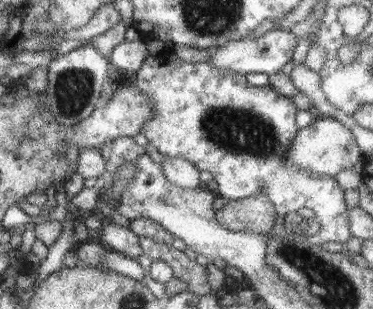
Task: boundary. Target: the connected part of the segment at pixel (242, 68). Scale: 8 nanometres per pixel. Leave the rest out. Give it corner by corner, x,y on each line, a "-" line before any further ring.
269,30
261,37
253,38
247,37
240,39
239,41
230,41
225,45
217,47
217,52
211,54
211,58
208,61
212,66
215,66
218,70
226,72
231,70
232,72
247,75
247,73
266,73
267,75
273,75
280,73
285,67
286,63
289,63
293,59
293,51
297,45
297,37
290,30

